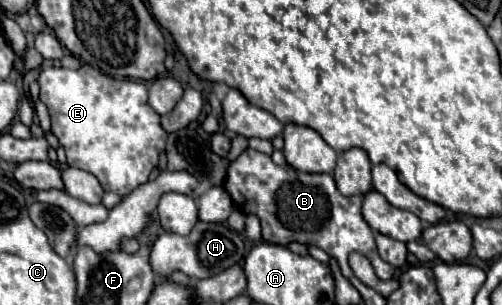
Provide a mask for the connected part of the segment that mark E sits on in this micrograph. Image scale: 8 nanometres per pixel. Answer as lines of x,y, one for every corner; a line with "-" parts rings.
82,64
78,70
68,68
44,68
38,76
40,100
46,104
52,118
52,134
66,150
68,166
94,174
102,188
118,196
128,196
140,184
148,182
150,172
158,164
158,156
166,146
166,132
160,126
160,116
148,104
148,88
138,80
116,80
102,74
90,64

